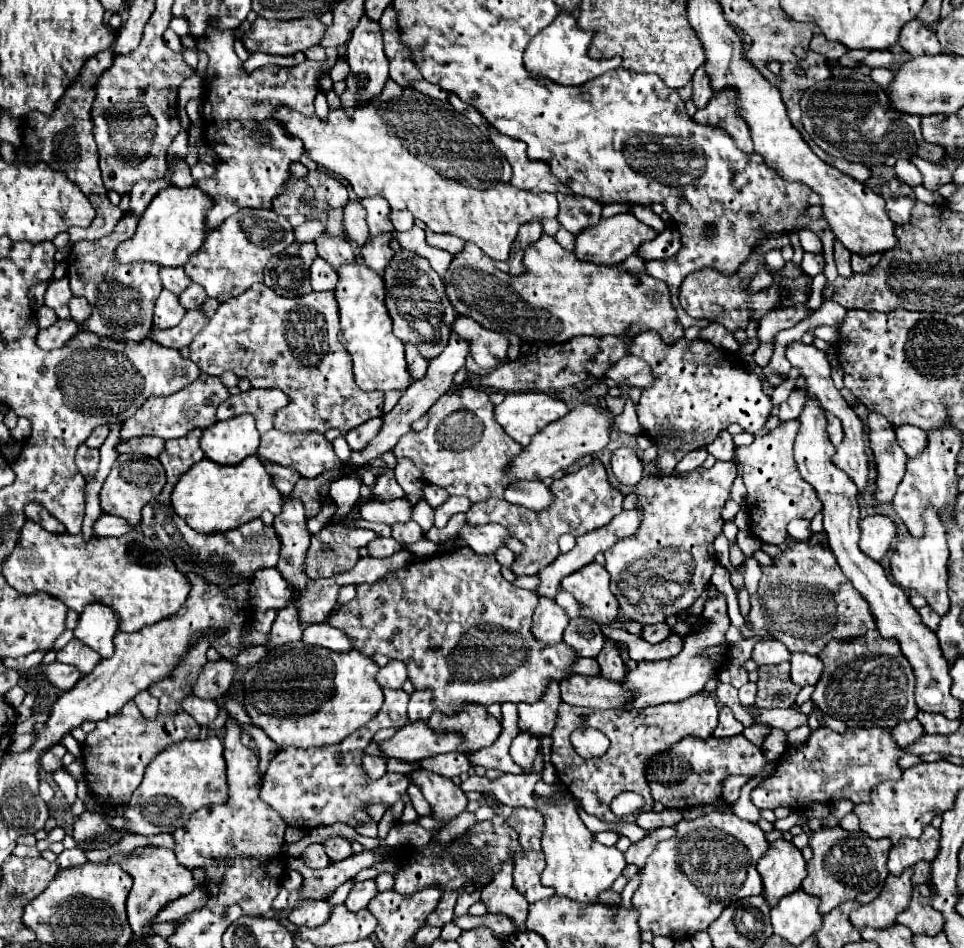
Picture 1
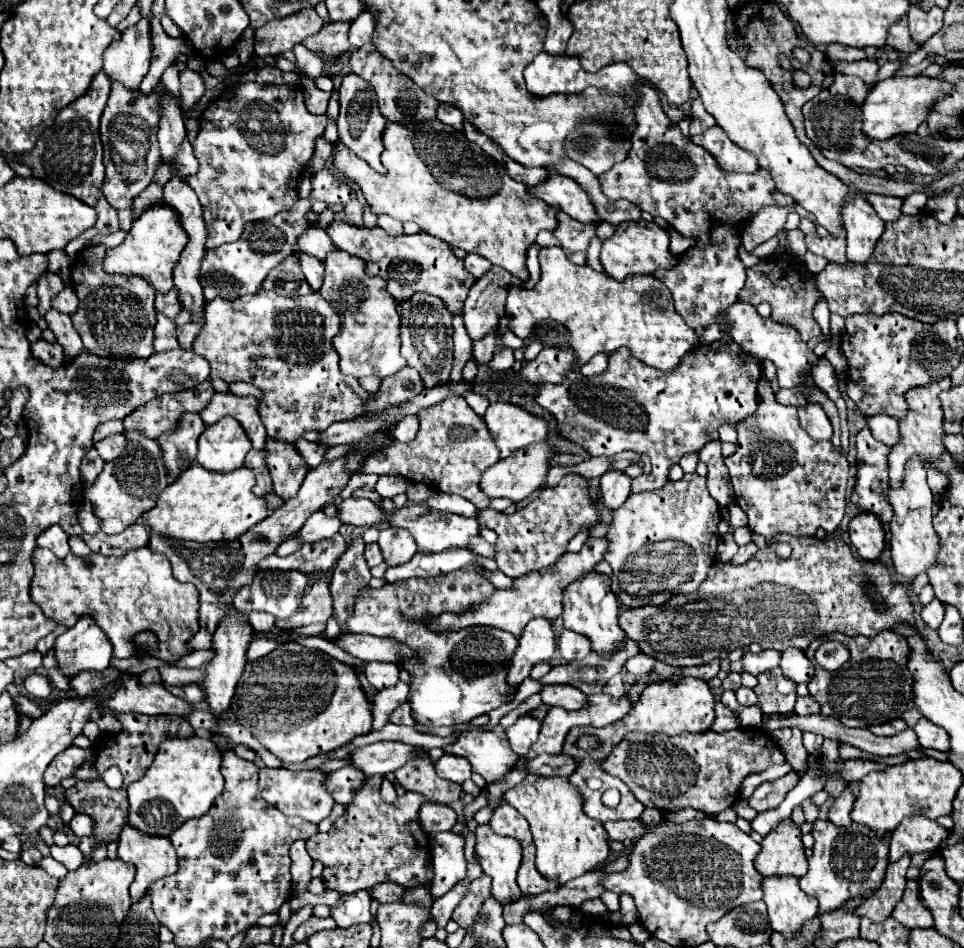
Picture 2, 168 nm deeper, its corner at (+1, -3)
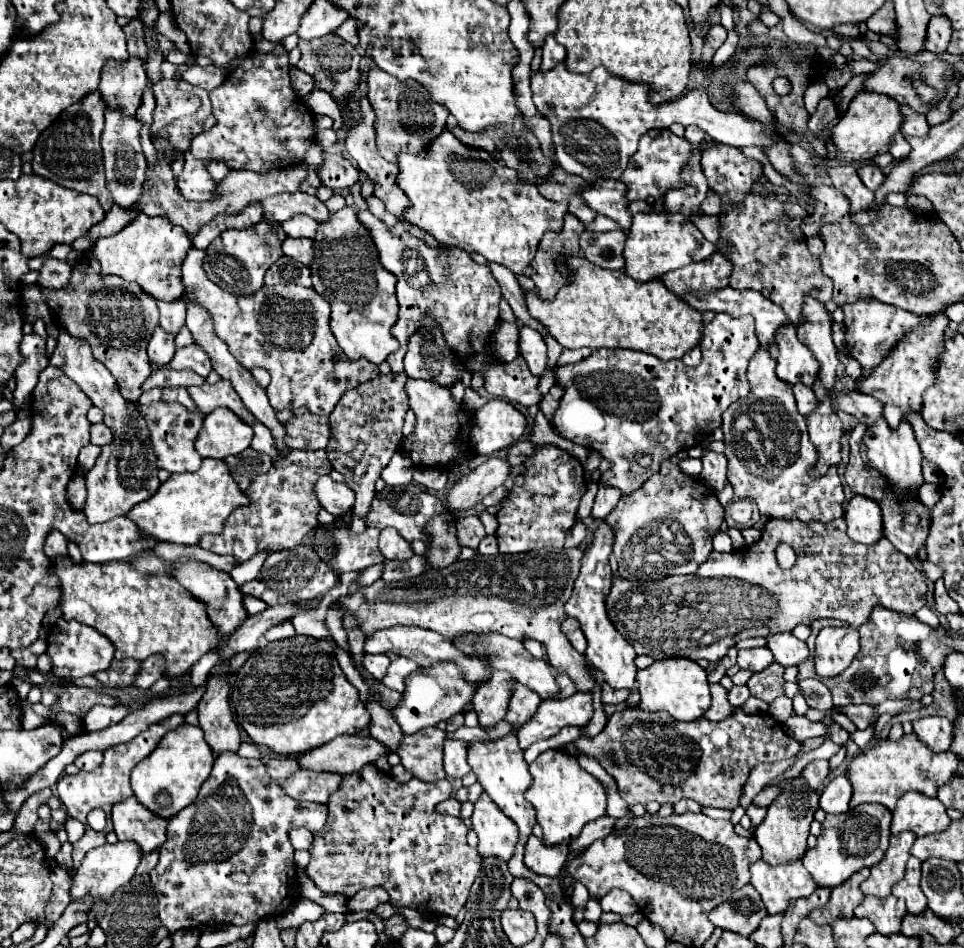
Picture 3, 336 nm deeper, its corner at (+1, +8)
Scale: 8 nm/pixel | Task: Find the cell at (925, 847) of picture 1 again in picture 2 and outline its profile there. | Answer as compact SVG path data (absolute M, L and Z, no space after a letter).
M908 816L908 820L902 820L892 832L890 862L896 862L904 854L936 850L944 842L944 836L948 836L948 830L936 820L928 820L924 816Z

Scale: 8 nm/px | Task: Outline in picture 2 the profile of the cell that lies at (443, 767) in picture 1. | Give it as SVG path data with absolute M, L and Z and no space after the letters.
M444 754L440 760L436 760L436 772L440 778L462 784L470 778L470 764L468 760L452 754Z

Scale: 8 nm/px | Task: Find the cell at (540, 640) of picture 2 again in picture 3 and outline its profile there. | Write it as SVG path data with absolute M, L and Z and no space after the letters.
M494 669L492 677L478 687L472 699L472 705L474 705L474 711L478 713L478 721L482 727L496 725L504 719L514 683L516 679L508 671Z

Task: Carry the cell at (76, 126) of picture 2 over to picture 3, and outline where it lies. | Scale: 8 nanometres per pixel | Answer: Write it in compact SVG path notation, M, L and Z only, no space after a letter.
M98 89L90 91L78 103L64 109L56 117L56 121L52 121L52 125L38 137L34 145L32 167L36 175L46 177L66 189L74 189L74 191L98 197L102 209L110 211L114 201L104 185L104 161L102 161L102 147L100 147L104 111L106 111L106 105Z

